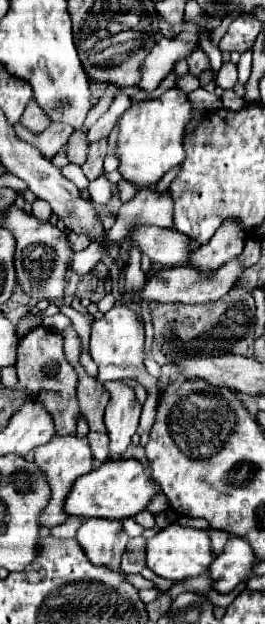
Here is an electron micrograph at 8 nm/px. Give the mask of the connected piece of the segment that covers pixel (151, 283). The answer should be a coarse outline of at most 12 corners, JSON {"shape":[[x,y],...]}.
{"shape":[[236,258],[214,276],[188,266],[146,280],[144,302],[214,302],[240,278]]}

